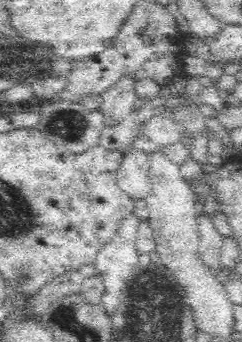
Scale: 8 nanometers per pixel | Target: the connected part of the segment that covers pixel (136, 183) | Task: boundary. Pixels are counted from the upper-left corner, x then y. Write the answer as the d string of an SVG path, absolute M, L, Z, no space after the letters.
M131 147L117 175L119 188L135 199L145 199L151 192L148 176L149 162L146 154Z

